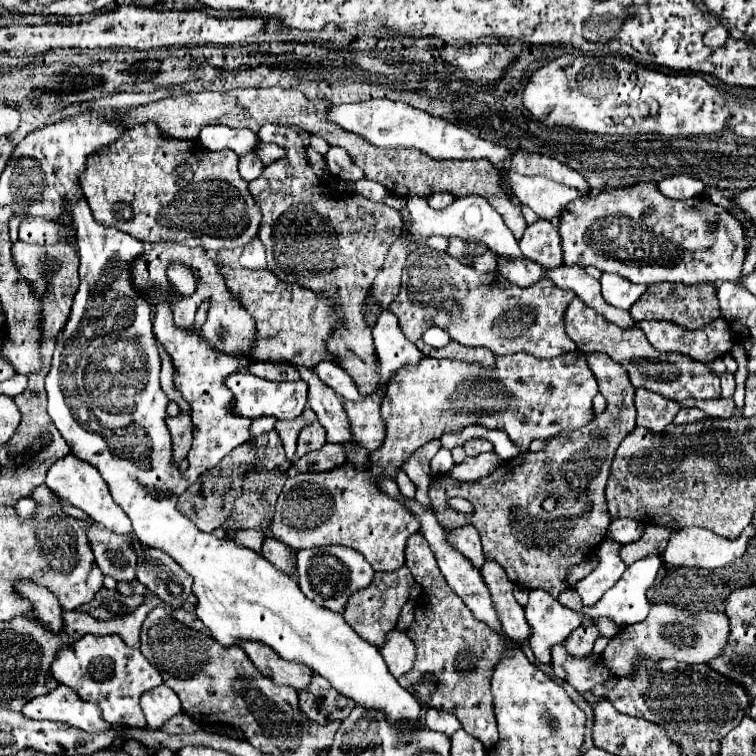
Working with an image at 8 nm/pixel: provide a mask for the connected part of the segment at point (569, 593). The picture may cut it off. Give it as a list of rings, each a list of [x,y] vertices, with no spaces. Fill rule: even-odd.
[[[574,588],[566,590],[564,594],[560,594],[558,600],[560,600],[564,606],[568,606],[568,608],[574,608],[574,610],[580,610],[580,608],[582,608],[582,598],[576,594]]]

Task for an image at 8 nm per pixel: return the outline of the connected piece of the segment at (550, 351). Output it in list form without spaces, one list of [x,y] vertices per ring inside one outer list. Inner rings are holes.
[[[420,246],[408,254],[402,290],[390,310],[398,316],[400,328],[412,342],[430,326],[440,326],[450,332],[452,340],[464,346],[482,346],[500,356],[528,352],[538,358],[554,358],[576,350],[562,324],[564,310],[574,296],[572,290],[554,286],[550,278],[542,278],[528,288],[518,288],[504,276],[498,276],[498,272],[480,274],[472,266],[464,266],[458,258]]]

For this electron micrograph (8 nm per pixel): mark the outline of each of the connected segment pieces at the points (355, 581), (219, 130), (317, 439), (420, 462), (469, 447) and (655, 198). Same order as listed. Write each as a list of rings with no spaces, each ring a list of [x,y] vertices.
[[[326,546],[326,548],[310,548],[298,552],[298,584],[302,592],[332,612],[344,612],[348,598],[356,590],[364,590],[364,586],[372,584],[374,570],[368,566],[366,558],[348,546]]]
[[[224,125],[204,126],[198,134],[198,142],[208,150],[230,148],[238,156],[244,150],[254,150],[258,144],[258,136],[247,128],[234,129]]]
[[[318,422],[306,426],[302,432],[300,432],[300,438],[298,438],[298,448],[296,448],[296,456],[304,456],[306,452],[312,452],[312,450],[320,450],[322,446],[326,444],[326,432],[322,430],[322,426]]]
[[[432,440],[432,442],[426,442],[422,448],[418,448],[412,458],[408,458],[408,462],[404,462],[404,470],[408,472],[410,480],[416,484],[416,498],[420,498],[422,504],[428,504],[428,498],[426,498],[426,492],[428,492],[428,486],[430,486],[430,476],[432,470],[430,470],[430,462],[432,456],[440,450],[440,442],[438,440]]]
[[[472,438],[472,440],[468,440],[466,444],[464,444],[464,450],[466,450],[466,454],[468,456],[478,456],[478,454],[482,454],[482,452],[490,452],[494,446],[488,442],[488,440],[484,440],[484,438]]]
[[[638,182],[634,186],[620,186],[608,192],[592,194],[588,198],[572,200],[560,216],[560,238],[566,266],[596,266],[602,272],[620,274],[636,284],[682,282],[682,284],[720,284],[736,282],[742,274],[746,256],[746,232],[740,220],[726,208],[712,204],[704,196],[688,200],[672,200],[658,190],[656,182]]]

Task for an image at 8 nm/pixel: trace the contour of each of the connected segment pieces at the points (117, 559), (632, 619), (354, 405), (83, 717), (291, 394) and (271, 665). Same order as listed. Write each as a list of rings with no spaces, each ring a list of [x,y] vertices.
[[[100,524],[86,526],[86,532],[98,568],[118,582],[132,582],[136,578],[136,554],[130,548],[130,538],[114,534]]]
[[[648,554],[648,558],[640,558],[638,562],[630,564],[626,568],[624,576],[616,582],[616,586],[606,590],[606,594],[600,598],[600,602],[596,602],[596,606],[583,606],[581,612],[583,612],[584,618],[606,616],[606,618],[614,620],[618,626],[630,626],[630,624],[644,620],[650,610],[650,602],[646,600],[646,590],[648,590],[648,586],[652,586],[660,564],[662,564],[662,560],[656,554]]]
[[[374,400],[344,402],[346,414],[352,422],[354,440],[368,450],[376,450],[384,442],[384,420],[380,418],[380,404]]]
[[[62,684],[40,698],[32,698],[22,708],[22,714],[34,720],[66,722],[86,732],[104,732],[112,728],[100,718],[100,706],[96,706],[96,702],[84,702],[74,690]]]
[[[238,372],[226,378],[226,386],[236,396],[236,412],[248,418],[276,416],[278,420],[294,420],[302,414],[308,404],[308,384],[304,380],[296,382],[268,382],[252,376],[250,372]]]
[[[242,642],[240,646],[248,654],[248,658],[252,658],[254,666],[266,678],[272,678],[272,682],[280,686],[292,686],[296,690],[304,690],[310,686],[314,674],[308,666],[298,662],[286,662],[274,650],[262,646],[260,642]]]

